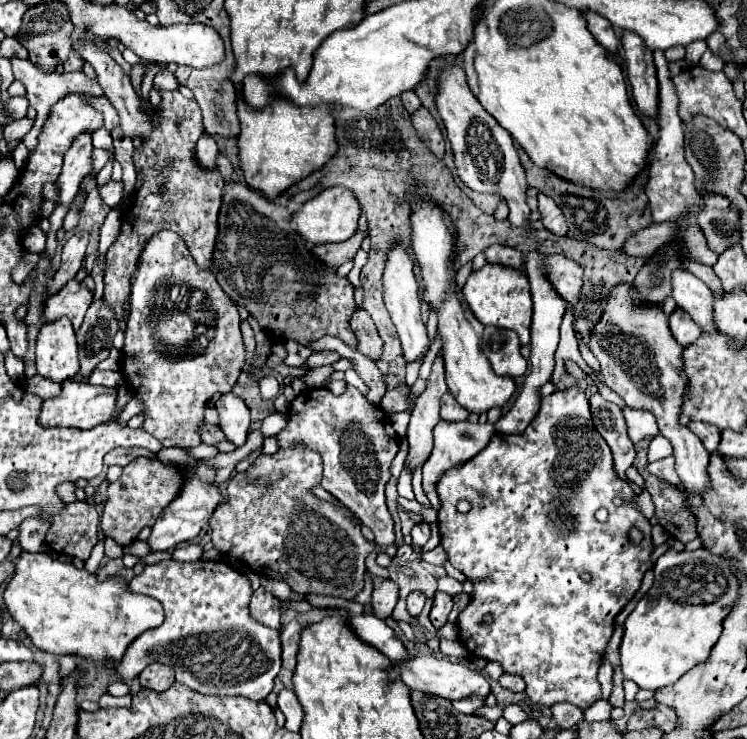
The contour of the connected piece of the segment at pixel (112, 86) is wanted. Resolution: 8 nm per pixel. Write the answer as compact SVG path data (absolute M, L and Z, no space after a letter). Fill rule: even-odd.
M78 30L72 32L72 46L74 46L76 50L80 50L80 54L82 54L82 58L84 58L86 62L90 62L90 64L94 66L94 70L96 70L96 74L98 74L98 84L100 84L102 90L106 92L106 98L112 102L112 106L118 110L122 132L124 132L128 138L140 136L140 138L144 140L146 136L150 136L150 132L154 132L154 118L152 118L152 114L146 112L146 108L142 108L140 98L136 96L132 84L130 84L130 78L128 78L128 76L124 74L124 70L108 56L108 50L98 50L98 48L92 46L92 44L80 46L80 44L78 44L80 38L82 38L82 34L78 34Z

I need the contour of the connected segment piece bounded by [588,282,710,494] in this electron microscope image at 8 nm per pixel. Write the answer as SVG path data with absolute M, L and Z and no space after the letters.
M616 284L608 298L600 320L592 326L588 346L600 362L600 372L604 384L610 386L630 408L650 410L656 420L660 434L668 438L674 446L676 472L686 492L702 494L710 490L710 454L702 446L702 442L686 428L678 424L682 396L686 394L686 374L682 370L682 346L674 340L668 328L668 316L664 310L648 308L640 300L634 302L634 286L632 284Z

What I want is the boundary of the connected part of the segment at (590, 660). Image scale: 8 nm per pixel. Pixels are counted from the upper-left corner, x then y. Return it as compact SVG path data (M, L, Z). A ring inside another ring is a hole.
M568 388L568 390L556 390L550 396L542 398L538 416L530 422L530 426L522 434L496 432L494 438L490 440L490 444L482 452L478 452L478 456L474 456L472 460L466 460L466 464L460 464L458 468L450 468L450 472L446 472L438 482L438 496L440 496L438 528L440 528L442 546L448 554L450 564L456 570L460 570L474 584L470 602L458 616L458 638L470 654L490 660L490 662L498 662L506 674L518 674L526 682L526 694L528 694L530 702L538 704L538 706L552 708L556 702L570 702L570 704L578 706L580 710L586 710L590 704L594 704L596 700L602 698L602 688L600 688L600 682L596 676L598 676L598 666L604 658L606 644L614 630L614 618L634 598L636 590L642 584L642 576L654 566L654 562L652 562L654 544L652 544L652 534L650 534L650 530L652 530L650 520L646 520L646 516L642 516L642 512L638 512L638 508L634 504L638 494L630 488L630 484L626 480L622 480L616 474L612 464L614 464L612 450L592 424L588 398L584 396L584 392L580 388ZM614 498L622 498L622 504L616 506ZM460 500L470 502L470 506L472 506L470 512L460 514L456 510L456 504ZM602 506L608 508L608 512L610 512L610 518L606 522L598 522L594 516L594 512ZM632 526L638 526L644 532L644 540L638 546L632 546L628 542L628 530ZM582 574L590 574L590 580L588 582L582 580ZM486 614L494 616L494 622L490 626L482 626L482 618Z

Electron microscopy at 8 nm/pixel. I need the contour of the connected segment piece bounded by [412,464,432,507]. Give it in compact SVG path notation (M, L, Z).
M423 464L422 466L418 466L418 468L415 470L415 472L412 475L412 488L416 496L416 500L420 504L432 507L430 501L428 500L427 496L425 495L422 489L422 467Z

